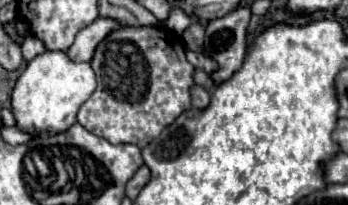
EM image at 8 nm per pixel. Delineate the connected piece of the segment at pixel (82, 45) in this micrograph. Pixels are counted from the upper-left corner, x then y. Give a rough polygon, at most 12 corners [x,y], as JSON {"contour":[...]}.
{"contour":[[96,19],[66,51],[72,61],[90,61],[100,39],[116,31],[116,19]]}

